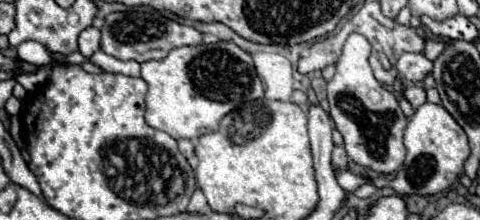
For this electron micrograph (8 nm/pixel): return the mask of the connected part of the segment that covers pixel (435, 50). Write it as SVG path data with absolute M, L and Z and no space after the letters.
M427 40L427 46L423 50L423 54L429 58L429 60L435 60L447 46L447 40Z

